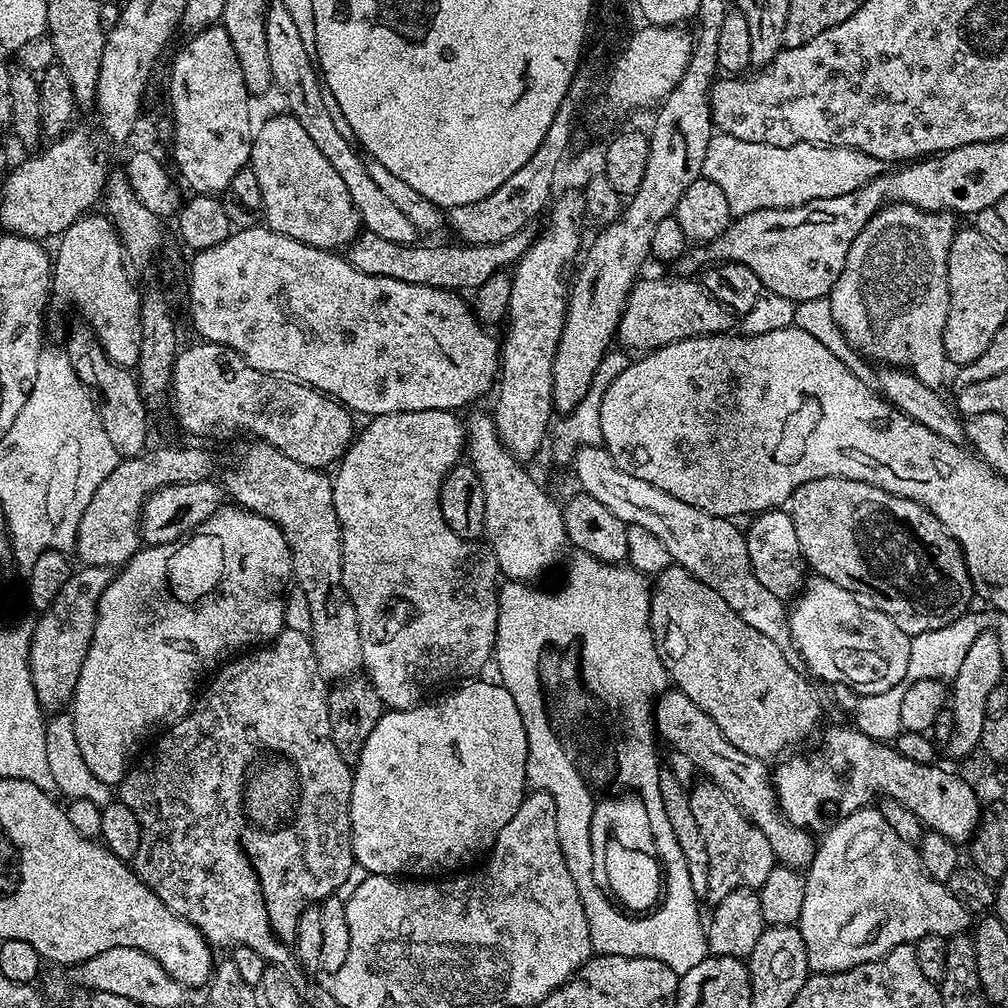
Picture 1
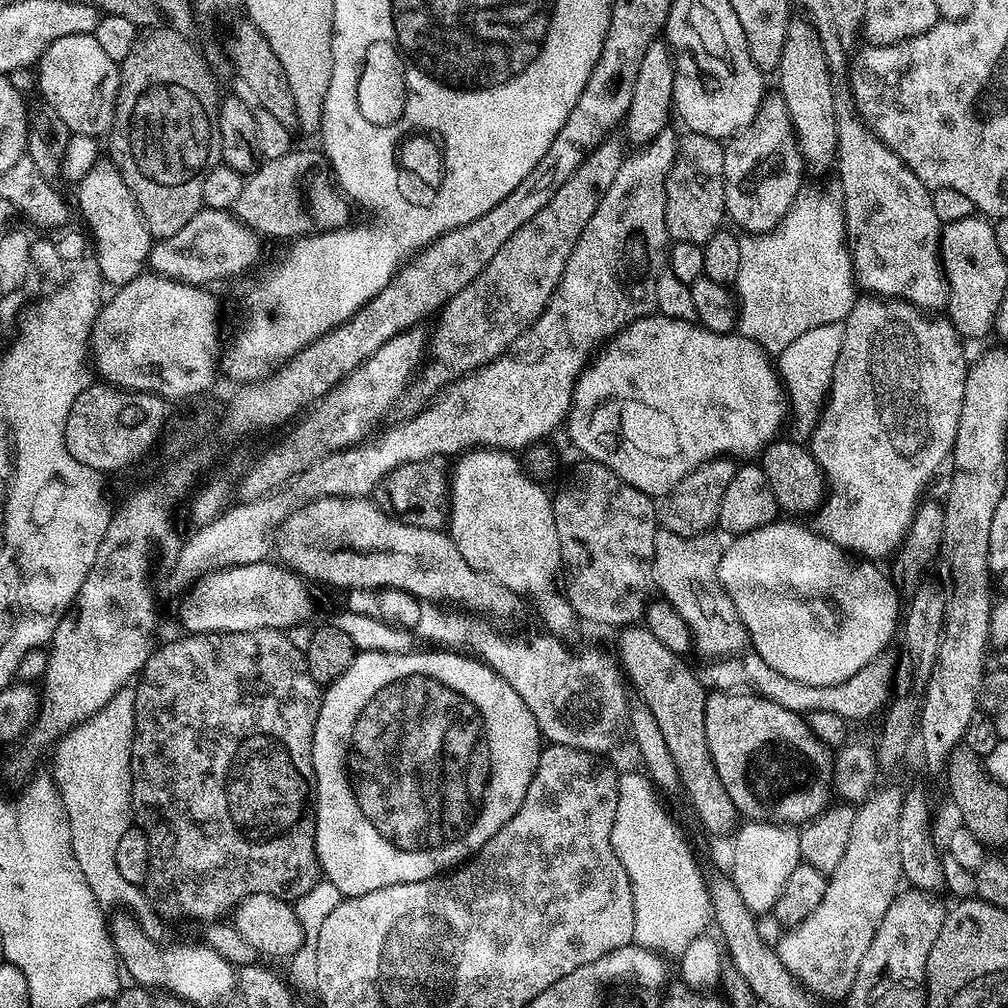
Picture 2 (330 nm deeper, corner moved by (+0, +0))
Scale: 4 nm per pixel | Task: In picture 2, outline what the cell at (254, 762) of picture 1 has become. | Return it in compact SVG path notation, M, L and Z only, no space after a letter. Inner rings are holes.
M263 628L262 630L246 630L245 632L194 632L180 634L177 640L164 644L155 649L152 655L144 663L144 671L140 673L134 684L136 697L134 698L133 714L133 742L132 742L132 797L131 815L134 817L135 827L141 828L150 842L150 866L146 881L146 893L152 907L165 921L170 920L204 920L203 922L216 922L233 911L237 904L244 901L250 894L265 892L271 896L283 896L289 901L295 902L304 896L321 879L320 860L316 856L316 775L314 774L314 758L312 747L314 746L314 726L318 722L318 710L322 699L322 688L314 682L310 674L308 657L306 652L298 649L290 642L286 631L279 628Z

